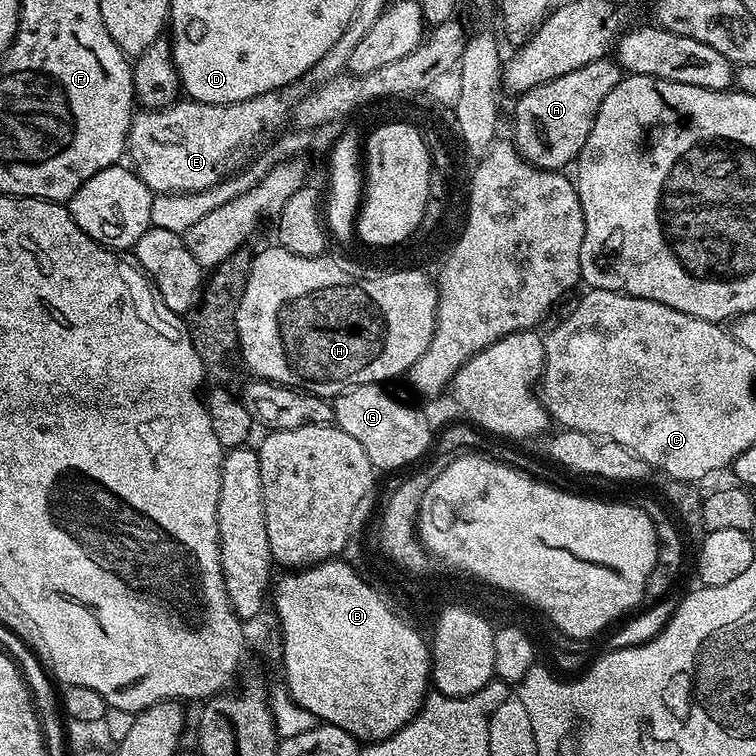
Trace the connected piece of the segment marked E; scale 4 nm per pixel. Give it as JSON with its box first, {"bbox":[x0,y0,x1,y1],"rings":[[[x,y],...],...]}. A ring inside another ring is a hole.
{"bbox":[127,83,302,194],"rings":[[[299,83],[287,84],[279,92],[258,94],[249,100],[233,104],[207,104],[180,98],[176,103],[166,105],[165,108],[137,111],[132,117],[132,125],[128,131],[127,159],[132,159],[131,167],[140,175],[142,182],[146,182],[146,186],[153,194],[205,192],[207,188],[221,183],[237,166],[243,165],[246,160],[244,155],[263,136],[271,137],[285,127],[284,123],[289,123],[293,115],[293,105],[302,97],[300,87]]]}

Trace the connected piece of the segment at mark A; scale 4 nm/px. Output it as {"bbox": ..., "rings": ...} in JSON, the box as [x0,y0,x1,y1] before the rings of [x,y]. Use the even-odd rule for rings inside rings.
{"bbox":[510,58,621,172],"rings":[[[605,58],[578,66],[578,70],[570,70],[570,74],[562,74],[562,78],[534,86],[529,92],[519,93],[510,136],[521,158],[536,168],[551,172],[567,169],[567,164],[569,167],[579,156],[582,146],[586,146],[586,138],[590,138],[590,126],[594,126],[602,98],[606,98],[621,79],[619,63]]]}

